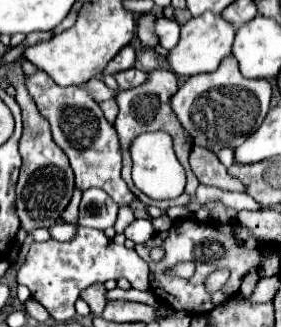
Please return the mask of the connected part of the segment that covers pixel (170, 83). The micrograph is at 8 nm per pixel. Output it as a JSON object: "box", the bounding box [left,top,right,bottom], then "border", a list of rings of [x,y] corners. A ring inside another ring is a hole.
{"box":[115,69,199,211],"border":[[[155,69],[155,71],[149,73],[149,81],[147,81],[145,85],[139,85],[139,87],[135,87],[135,89],[131,89],[131,91],[119,91],[117,97],[115,97],[115,101],[117,101],[117,105],[119,105],[119,115],[117,115],[117,121],[115,121],[115,129],[117,129],[119,141],[121,141],[123,147],[129,147],[129,143],[131,143],[137,135],[141,135],[141,133],[145,133],[145,131],[159,131],[159,129],[161,129],[161,131],[167,131],[167,133],[173,137],[175,155],[177,155],[177,159],[181,159],[181,165],[185,167],[187,178],[184,192],[177,197],[177,199],[173,199],[173,201],[155,201],[149,199],[145,193],[141,193],[141,191],[133,185],[133,181],[131,181],[131,157],[125,157],[125,159],[123,159],[123,179],[125,179],[125,183],[129,185],[129,189],[131,189],[131,191],[139,197],[139,201],[143,201],[145,205],[155,205],[155,207],[159,207],[159,209],[163,209],[163,211],[165,211],[167,207],[173,207],[173,205],[187,205],[187,203],[191,203],[193,197],[195,197],[195,189],[197,189],[197,185],[199,185],[195,173],[193,173],[191,167],[189,167],[189,151],[187,151],[185,129],[179,125],[175,113],[171,111],[171,105],[169,105],[169,99],[171,99],[171,95],[175,95],[175,91],[177,91],[177,77],[175,77],[171,71]]]}

